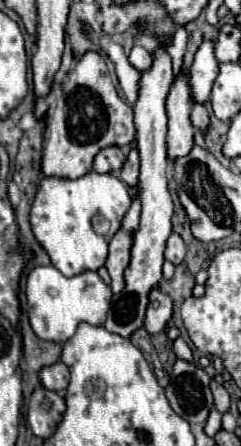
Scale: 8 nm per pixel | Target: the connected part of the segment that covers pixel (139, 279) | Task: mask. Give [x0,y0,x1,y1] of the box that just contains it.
[104,44,174,338]

